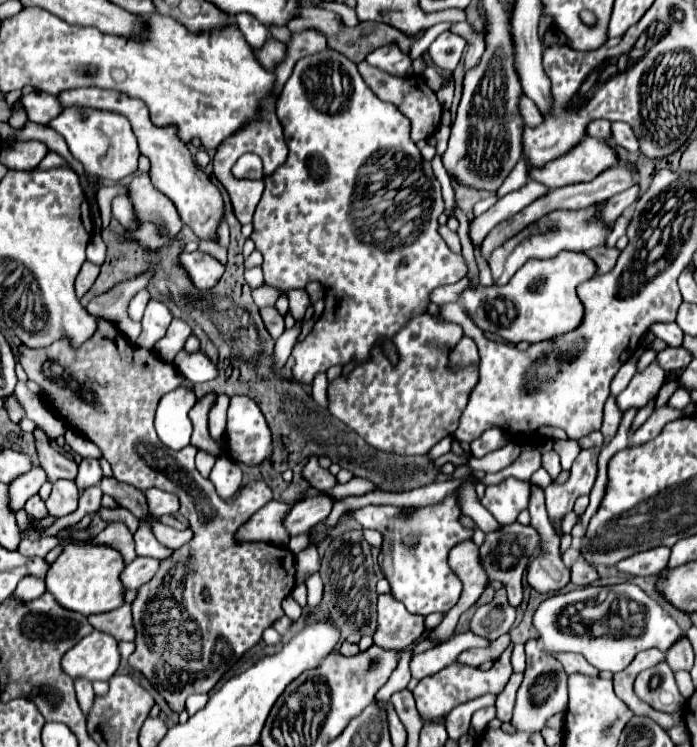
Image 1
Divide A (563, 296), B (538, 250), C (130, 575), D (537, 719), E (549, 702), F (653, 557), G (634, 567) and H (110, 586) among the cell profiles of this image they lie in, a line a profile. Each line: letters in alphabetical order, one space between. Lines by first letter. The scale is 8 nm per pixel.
A
B
C
D E
F G
H

